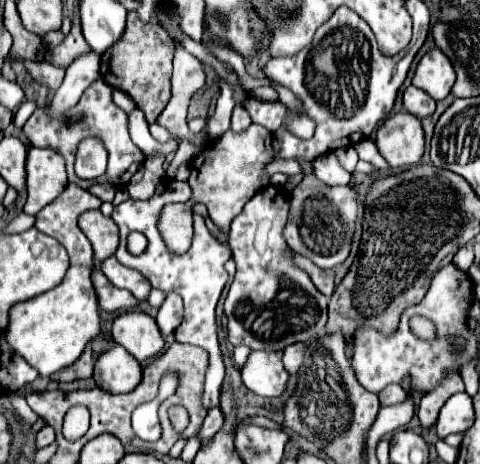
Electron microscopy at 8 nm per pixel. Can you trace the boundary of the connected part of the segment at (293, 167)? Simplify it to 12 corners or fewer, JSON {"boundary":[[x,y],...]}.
{"boundary":[[293,159],[273,161],[264,170],[261,187],[267,186],[271,175],[279,172],[294,176],[302,172]]}

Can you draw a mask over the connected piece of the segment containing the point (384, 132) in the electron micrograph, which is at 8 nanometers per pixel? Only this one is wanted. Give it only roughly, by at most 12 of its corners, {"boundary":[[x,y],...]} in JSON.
{"boundary":[[405,111],[375,135],[391,167],[413,167],[423,157],[421,121]]}

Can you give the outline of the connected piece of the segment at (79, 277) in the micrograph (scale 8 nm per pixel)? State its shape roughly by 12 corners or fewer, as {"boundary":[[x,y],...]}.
{"boundary":[[69,183],[35,227],[67,249],[61,285],[11,309],[7,341],[43,377],[101,333],[93,249],[99,199]]}

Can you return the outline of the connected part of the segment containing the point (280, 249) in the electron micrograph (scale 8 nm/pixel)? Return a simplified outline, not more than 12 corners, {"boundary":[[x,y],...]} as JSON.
{"boundary":[[289,193],[231,221],[227,339],[281,351],[323,335],[329,299],[287,255]]}

